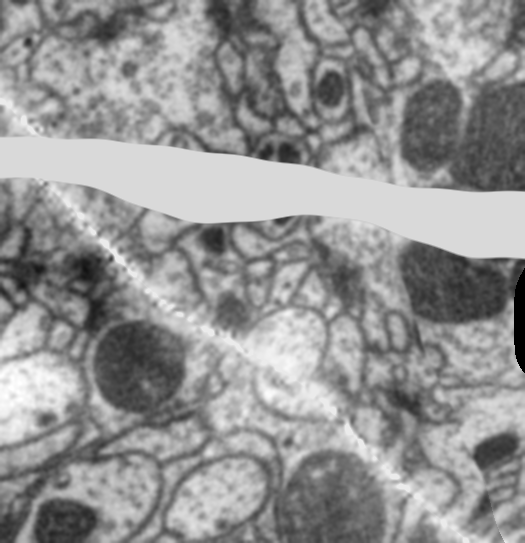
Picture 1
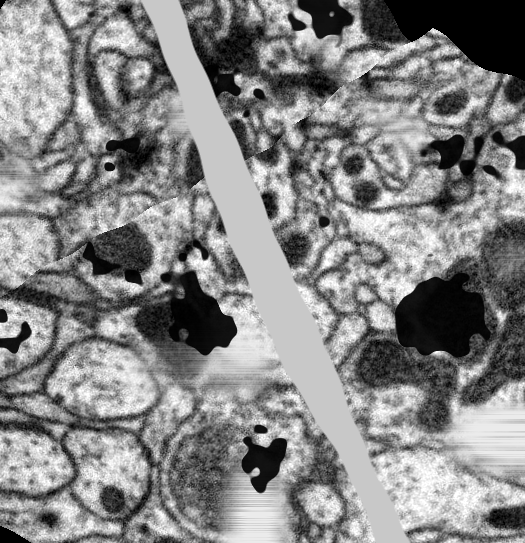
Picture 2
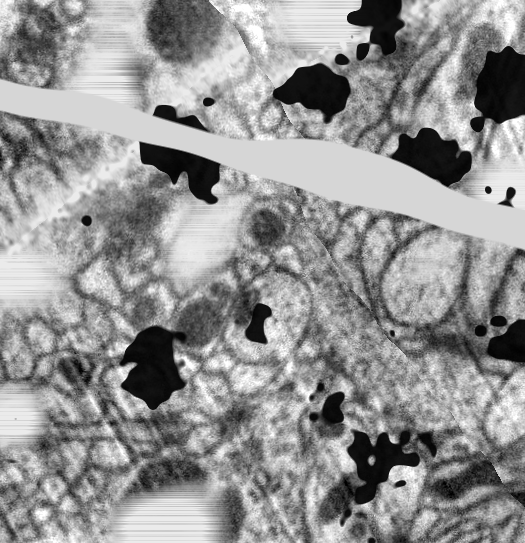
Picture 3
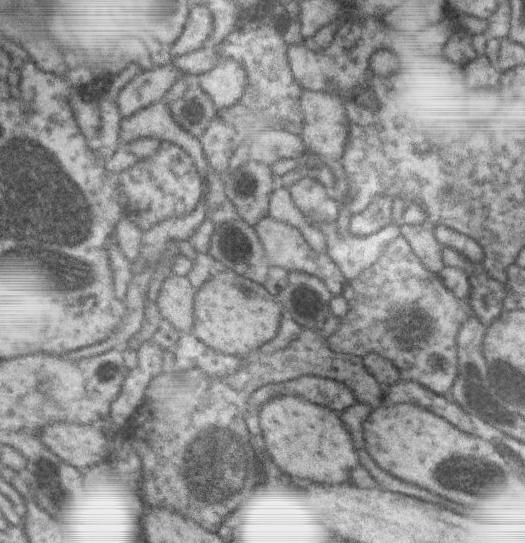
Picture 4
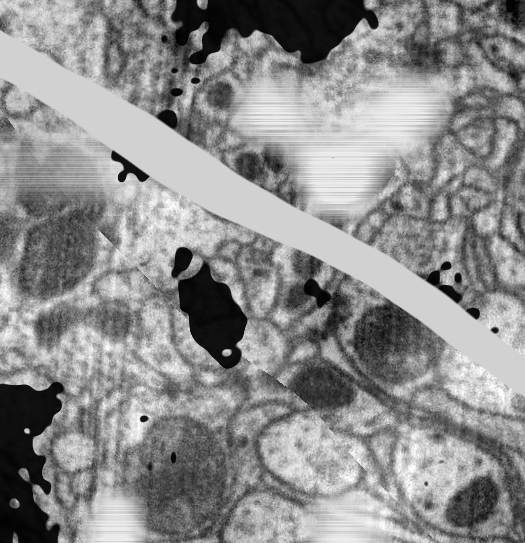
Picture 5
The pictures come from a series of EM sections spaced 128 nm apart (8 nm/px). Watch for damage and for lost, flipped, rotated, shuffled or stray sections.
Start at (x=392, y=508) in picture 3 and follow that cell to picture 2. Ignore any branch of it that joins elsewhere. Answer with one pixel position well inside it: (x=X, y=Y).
(x=320, y=503)

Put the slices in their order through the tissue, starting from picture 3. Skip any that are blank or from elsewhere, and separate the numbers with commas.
3, 4, 1, 5, 2

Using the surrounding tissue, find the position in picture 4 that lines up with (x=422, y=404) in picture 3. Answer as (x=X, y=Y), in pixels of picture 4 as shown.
(x=142, y=463)

